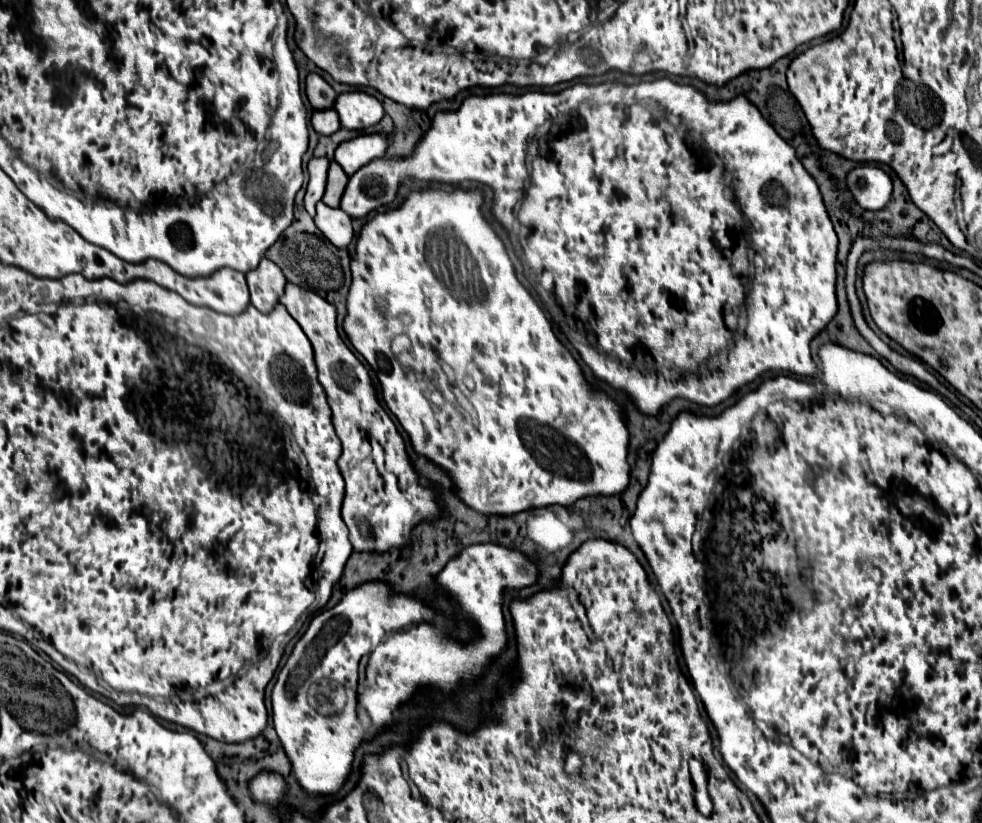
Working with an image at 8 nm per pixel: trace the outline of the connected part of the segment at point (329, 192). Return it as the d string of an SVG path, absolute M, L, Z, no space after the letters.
M330 162L330 168L328 168L328 182L326 182L326 192L324 192L324 198L322 202L336 208L340 206L340 198L344 194L344 188L348 184L348 176L344 174L344 170L340 168L340 164L336 162Z

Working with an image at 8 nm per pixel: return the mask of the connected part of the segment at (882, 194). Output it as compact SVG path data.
M858 166L846 174L846 190L860 208L878 210L892 196L892 180L878 166Z

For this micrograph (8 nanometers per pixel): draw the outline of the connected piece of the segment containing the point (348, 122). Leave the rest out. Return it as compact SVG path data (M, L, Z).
M344 92L336 98L334 110L340 116L340 126L346 130L364 130L382 120L382 104L364 92Z

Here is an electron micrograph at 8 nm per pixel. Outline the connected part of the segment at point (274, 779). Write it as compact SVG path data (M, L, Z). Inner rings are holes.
M270 772L258 774L250 784L252 796L256 800L262 800L262 802L268 802L274 806L280 804L280 798L284 796L284 788L286 788L286 782L282 780L282 776L276 776Z

